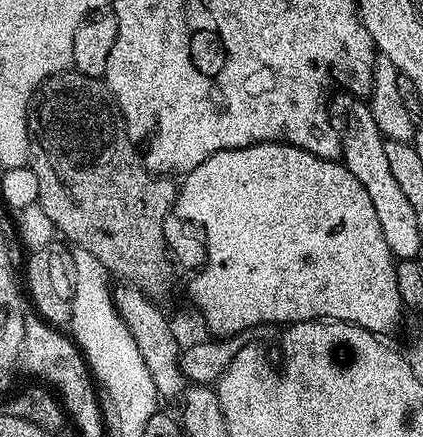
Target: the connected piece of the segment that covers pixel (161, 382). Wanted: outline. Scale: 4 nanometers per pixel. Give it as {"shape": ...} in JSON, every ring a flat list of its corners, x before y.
{"shape":[[117,284,112,287,113,307,123,324,131,332,135,344,139,344,139,356,143,356,143,364,147,364,147,372,151,372,151,380,155,380,155,388,162,399,180,399,187,389,187,379,181,370,180,358,182,343,177,343,177,334,171,323,165,319,160,305,149,298,142,290,128,284]]}

